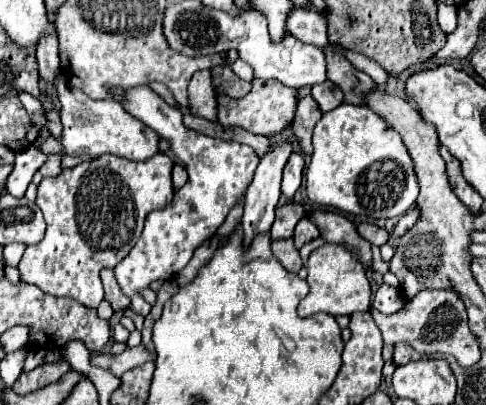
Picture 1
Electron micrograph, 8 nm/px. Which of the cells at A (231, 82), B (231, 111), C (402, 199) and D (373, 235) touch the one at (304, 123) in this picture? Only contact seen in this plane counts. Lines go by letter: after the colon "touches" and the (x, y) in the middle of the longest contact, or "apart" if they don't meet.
A: apart
B: touches (294, 113)
C: touches (312, 134)
D: apart

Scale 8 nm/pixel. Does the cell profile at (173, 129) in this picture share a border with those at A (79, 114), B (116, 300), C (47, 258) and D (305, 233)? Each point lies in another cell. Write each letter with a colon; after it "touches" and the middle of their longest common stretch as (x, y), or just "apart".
A: touches (135, 117)
B: touches (121, 287)
C: touches (143, 227)
D: apart

